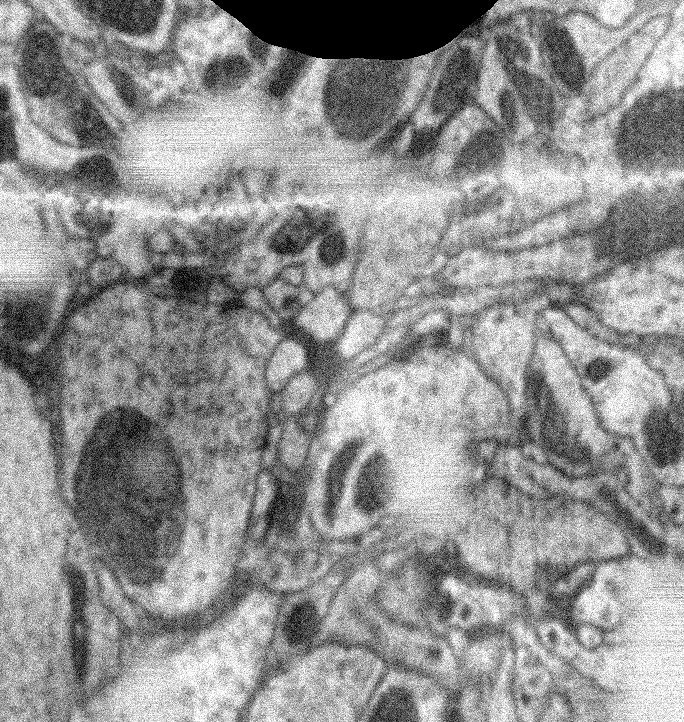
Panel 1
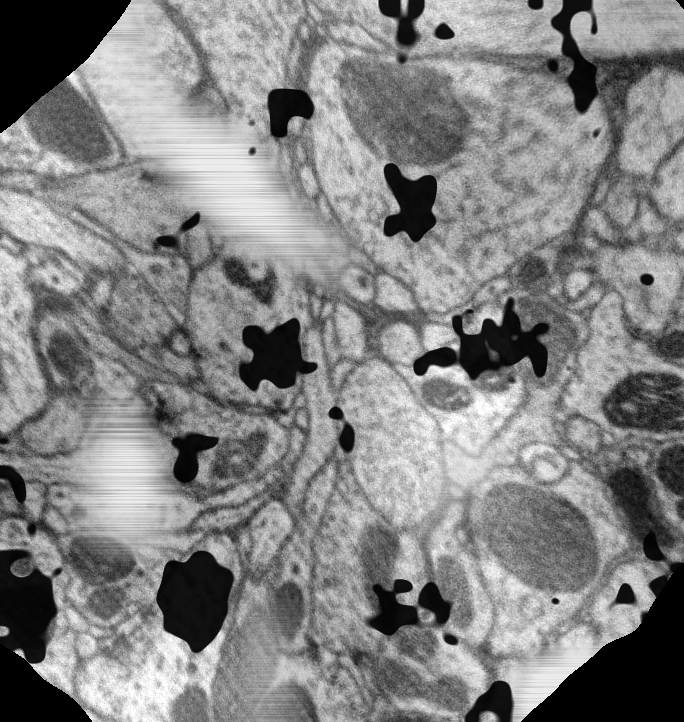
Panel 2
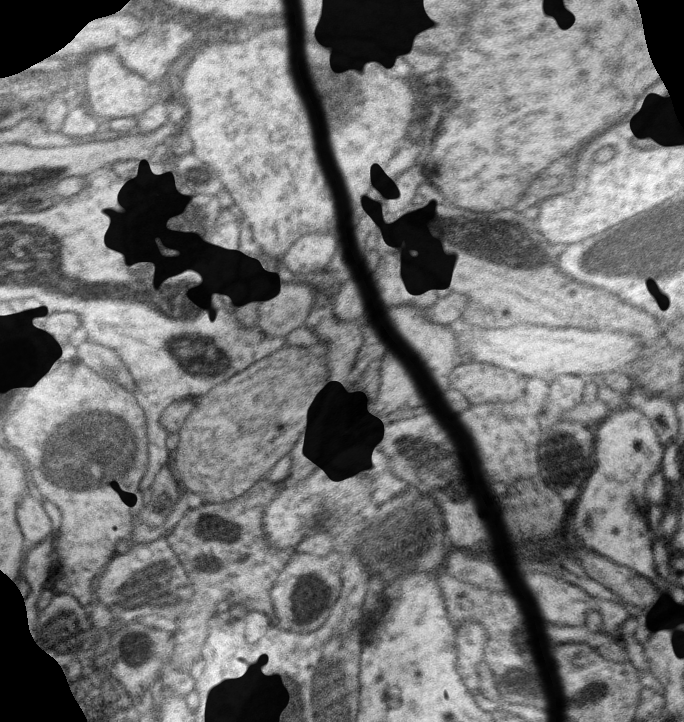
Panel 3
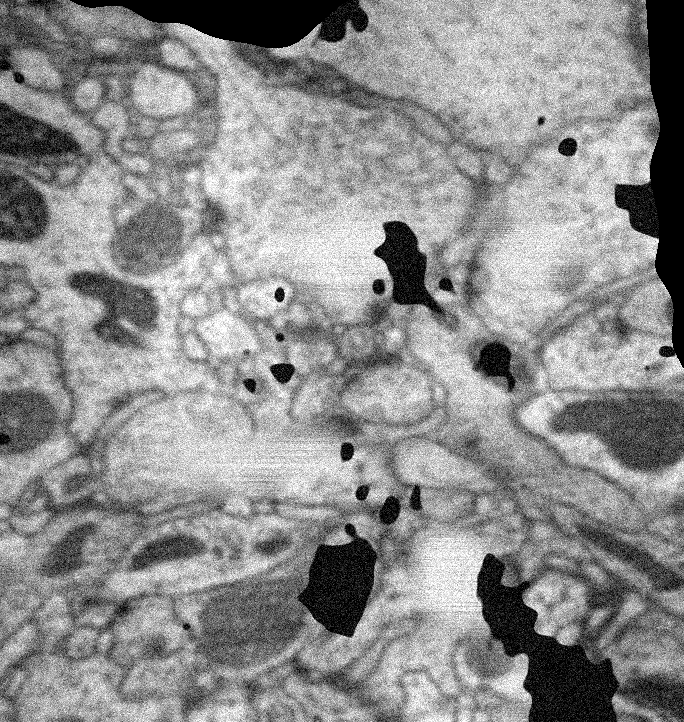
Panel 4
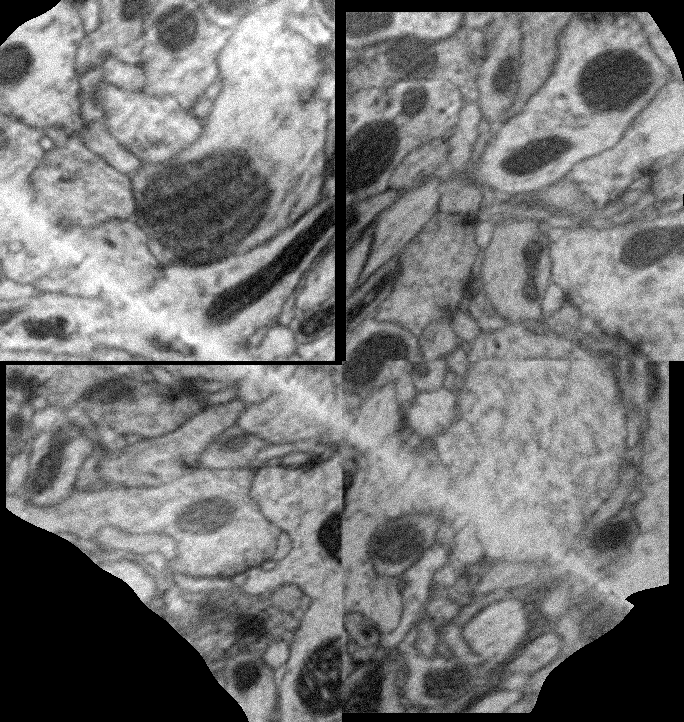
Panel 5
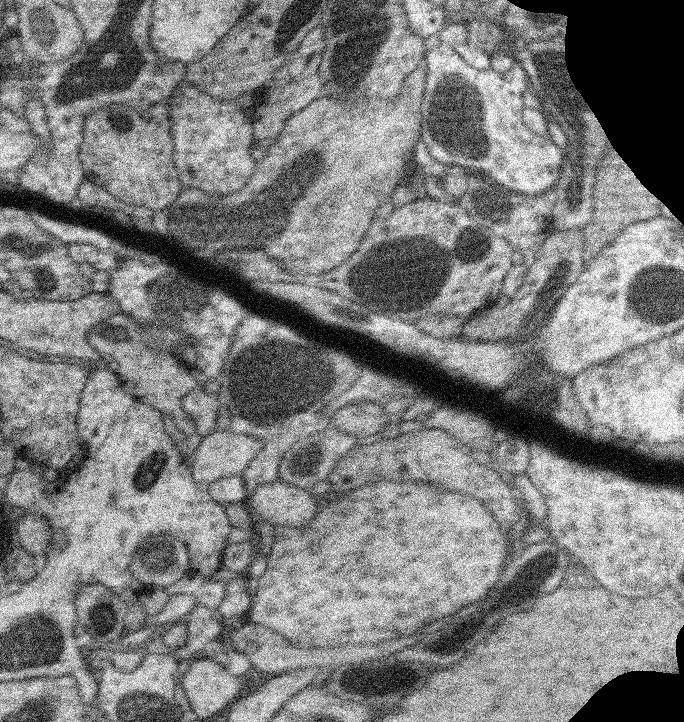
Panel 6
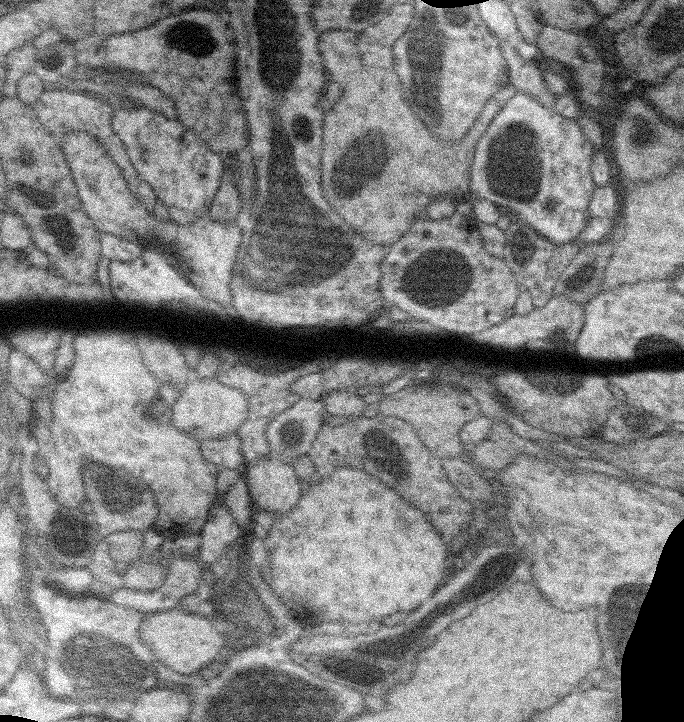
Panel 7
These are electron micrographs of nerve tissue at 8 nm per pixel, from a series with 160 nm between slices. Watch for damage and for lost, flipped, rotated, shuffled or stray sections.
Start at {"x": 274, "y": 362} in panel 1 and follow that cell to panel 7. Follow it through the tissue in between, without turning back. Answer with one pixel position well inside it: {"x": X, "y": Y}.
{"x": 272, "y": 485}

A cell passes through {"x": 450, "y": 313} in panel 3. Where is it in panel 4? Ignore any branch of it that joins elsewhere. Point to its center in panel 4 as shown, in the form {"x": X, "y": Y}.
{"x": 335, "y": 430}

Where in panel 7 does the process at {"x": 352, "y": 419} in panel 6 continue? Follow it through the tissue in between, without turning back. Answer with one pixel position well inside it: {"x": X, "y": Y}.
{"x": 337, "y": 403}

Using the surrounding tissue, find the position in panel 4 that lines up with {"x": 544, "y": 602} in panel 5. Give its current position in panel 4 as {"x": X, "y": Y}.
{"x": 208, "y": 90}

